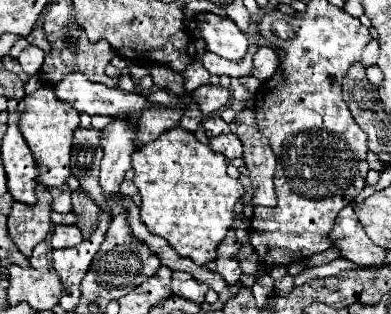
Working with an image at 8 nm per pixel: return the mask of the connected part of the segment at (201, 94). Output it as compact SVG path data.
M206 84L194 90L194 98L200 102L204 116L214 116L230 102L230 90L222 86Z

